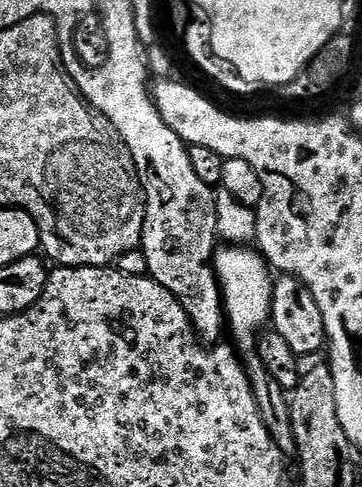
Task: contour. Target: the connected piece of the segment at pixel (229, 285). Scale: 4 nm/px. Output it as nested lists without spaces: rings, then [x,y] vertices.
[[[243,244],[224,245],[216,253],[213,265],[215,276],[219,279],[225,322],[229,327],[229,334],[235,337],[234,345],[240,351],[254,351],[264,329],[262,326],[266,327],[271,320],[271,301],[275,292],[272,267],[267,265],[266,258],[258,249],[248,248]]]

